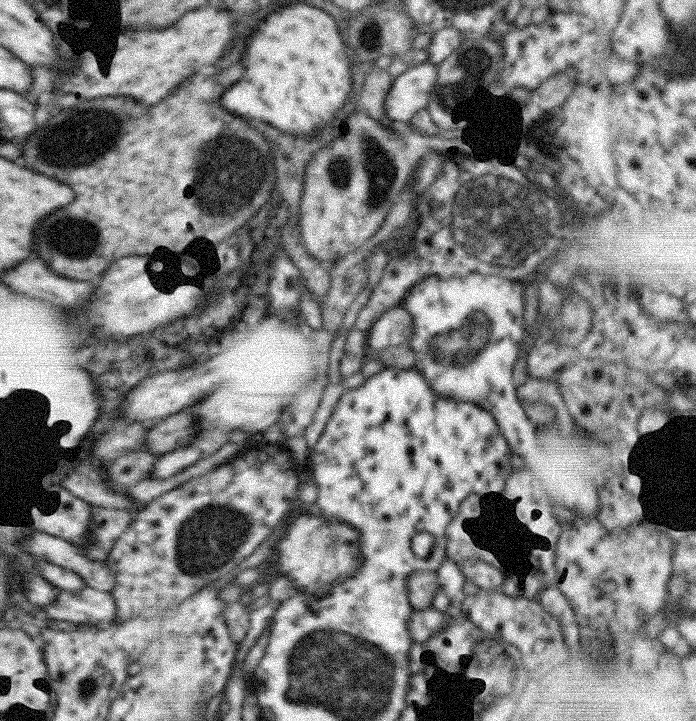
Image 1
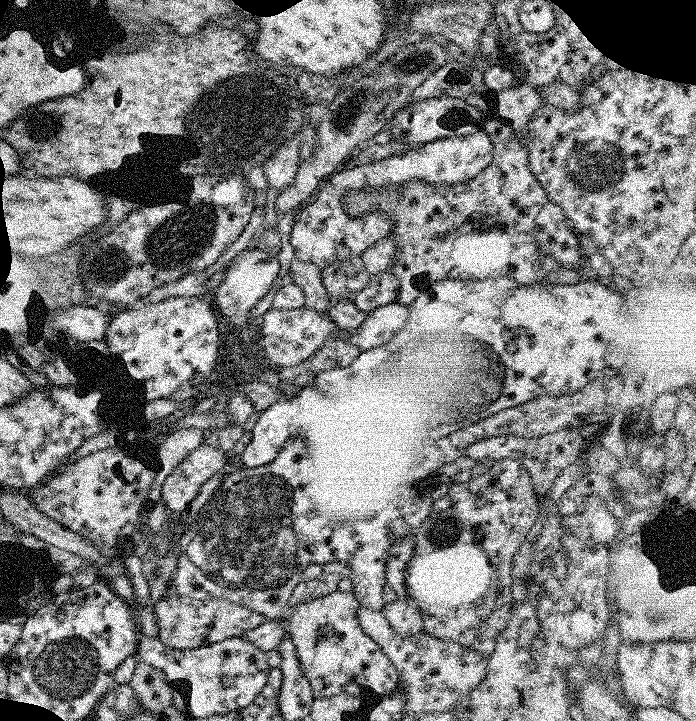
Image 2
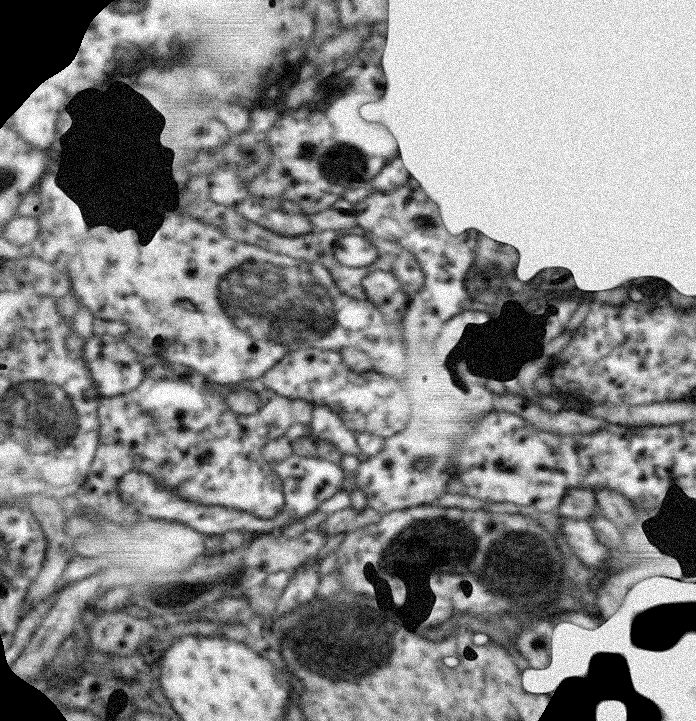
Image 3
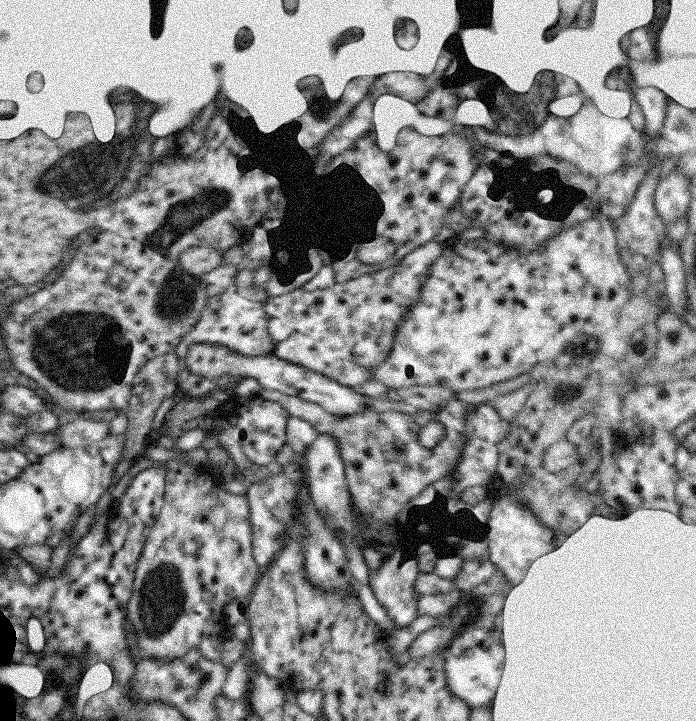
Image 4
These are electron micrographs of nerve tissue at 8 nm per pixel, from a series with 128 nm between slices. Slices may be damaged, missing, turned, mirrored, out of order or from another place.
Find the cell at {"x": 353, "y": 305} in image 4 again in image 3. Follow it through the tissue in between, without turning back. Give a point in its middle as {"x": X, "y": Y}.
{"x": 373, "y": 402}

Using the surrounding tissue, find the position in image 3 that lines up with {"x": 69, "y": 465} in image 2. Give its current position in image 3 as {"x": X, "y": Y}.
{"x": 644, "y": 401}

